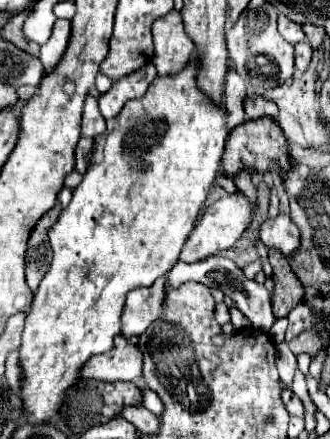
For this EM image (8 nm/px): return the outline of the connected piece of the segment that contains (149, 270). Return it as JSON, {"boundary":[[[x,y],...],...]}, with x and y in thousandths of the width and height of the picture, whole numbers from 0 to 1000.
{"boundary":[[[597,121],[579,125],[579,134],[567,139],[567,148],[530,166],[530,171],[476,171],[476,180],[452,194],[452,203],[439,207],[439,216],[427,226],[403,226],[403,230],[385,230],[385,239],[367,248],[367,257],[342,271],[324,276],[324,294],[306,312],[288,317],[288,371],[264,380],[264,394],[252,399],[252,412],[233,421],[233,431],[221,431],[221,453],[209,462],[203,476],[185,481],[173,508],[161,517],[148,517],[148,549],[155,549],[155,567],[161,567],[161,595],[155,595],[155,608],[142,617],[142,626],[130,631],[130,640],[118,645],[118,658],[106,663],[106,677],[100,677],[100,690],[94,690],[94,704],[82,713],[82,727],[76,727],[76,749],[70,749],[70,772],[64,772],[64,809],[58,809],[58,822],[64,822],[64,836],[70,836],[70,927],[76,936],[94,941],[88,959],[94,964],[124,964],[124,959],[148,959],[179,923],[185,923],[185,904],[197,900],[197,886],[215,882],[233,863],[239,863],[239,841],[245,831],[276,813],[276,809],[294,809],[294,804],[318,804],[342,790],[342,768],[361,763],[367,754],[367,708],[373,708],[373,695],[379,695],[379,672],[397,663],[397,658],[415,658],[415,654],[452,654],[464,649],[470,636],[494,631],[530,599],[536,599],[536,576],[548,572],[548,558],[561,554],[561,540],[579,531],[585,513],[591,513],[591,499],[627,453],[627,440],[652,412],[652,399],[664,390],[664,371],[670,371],[670,353],[676,353],[676,330],[682,330],[682,317],[688,317],[688,289],[682,289],[682,276],[688,276],[688,253],[670,239],[652,239],[639,221],[627,221],[609,198],[597,194],[597,171],[603,171],[603,130]]]}

